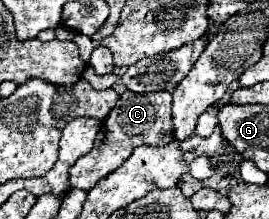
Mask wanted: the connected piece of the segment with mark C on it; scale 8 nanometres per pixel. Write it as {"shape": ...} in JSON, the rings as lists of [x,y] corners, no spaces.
{"shape":[[[126,90],[114,110],[106,116],[98,138],[94,142],[94,148],[76,160],[76,164],[70,168],[70,188],[78,188],[78,190],[92,190],[100,178],[104,178],[106,174],[114,172],[118,166],[122,166],[122,162],[132,154],[134,148],[138,146],[166,146],[174,140],[174,130],[172,130],[172,94],[162,90],[162,92],[154,92],[154,94],[136,94]]]}

